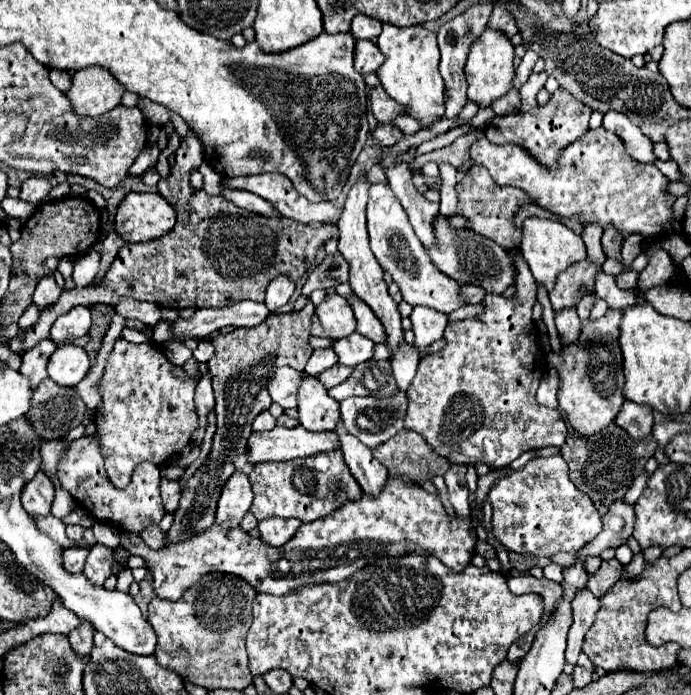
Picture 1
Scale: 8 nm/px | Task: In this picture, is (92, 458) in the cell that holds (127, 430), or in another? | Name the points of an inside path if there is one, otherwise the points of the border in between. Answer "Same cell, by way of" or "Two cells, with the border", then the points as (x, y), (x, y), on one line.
Two cells, with the border (95, 436), (99, 440), (100, 451), (104, 456), (108, 479), (118, 489), (124, 490), (127, 488), (138, 464), (150, 461), (154, 465), (159, 466)

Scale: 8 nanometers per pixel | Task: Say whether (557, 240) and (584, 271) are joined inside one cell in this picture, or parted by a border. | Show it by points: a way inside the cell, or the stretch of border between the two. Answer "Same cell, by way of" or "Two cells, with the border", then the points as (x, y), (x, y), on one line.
Two cells, with the border (549, 292), (554, 288), (558, 273), (564, 272), (571, 264), (576, 264), (577, 262), (587, 259)

